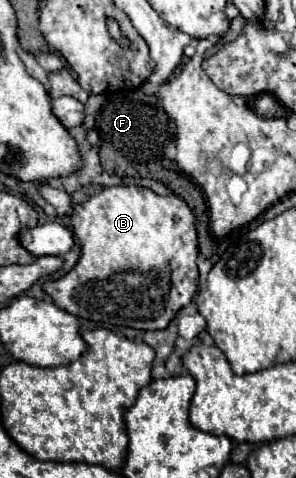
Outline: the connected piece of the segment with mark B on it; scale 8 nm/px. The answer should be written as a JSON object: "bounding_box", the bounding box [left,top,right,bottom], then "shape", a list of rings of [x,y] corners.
{"bounding_box":[43,186,199,330],"shape":[[[113,186],[107,188],[107,194],[95,194],[73,208],[71,230],[81,242],[81,260],[67,276],[43,284],[43,290],[59,308],[91,322],[137,330],[163,330],[193,300],[199,280],[195,264],[199,256],[197,232],[193,212],[179,196],[159,196],[141,186]]]}

